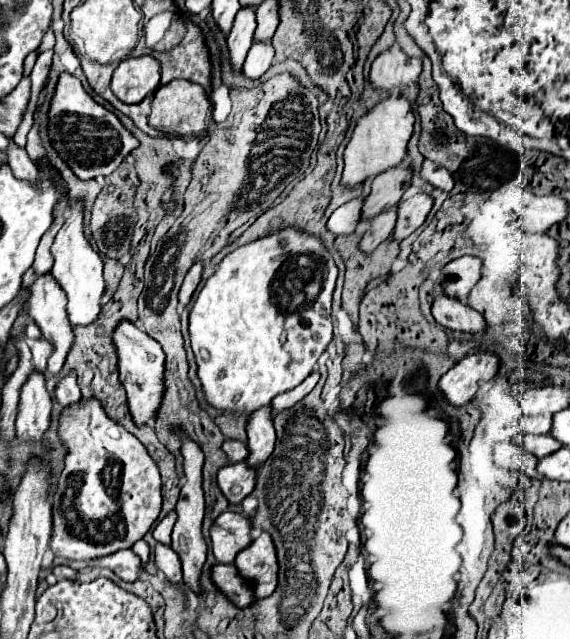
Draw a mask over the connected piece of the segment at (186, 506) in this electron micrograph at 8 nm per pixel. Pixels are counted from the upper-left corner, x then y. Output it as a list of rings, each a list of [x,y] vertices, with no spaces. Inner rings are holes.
[[[183,438],[183,458],[185,458],[185,484],[181,488],[181,496],[177,502],[177,524],[173,528],[173,544],[171,548],[179,554],[181,564],[183,564],[183,582],[189,590],[193,590],[195,594],[201,594],[201,586],[199,586],[199,578],[201,578],[201,568],[205,564],[205,556],[207,556],[207,544],[205,538],[201,534],[201,522],[203,522],[203,510],[205,510],[205,500],[203,500],[203,490],[201,490],[201,466],[203,466],[203,454],[199,450],[199,446],[189,440]]]

